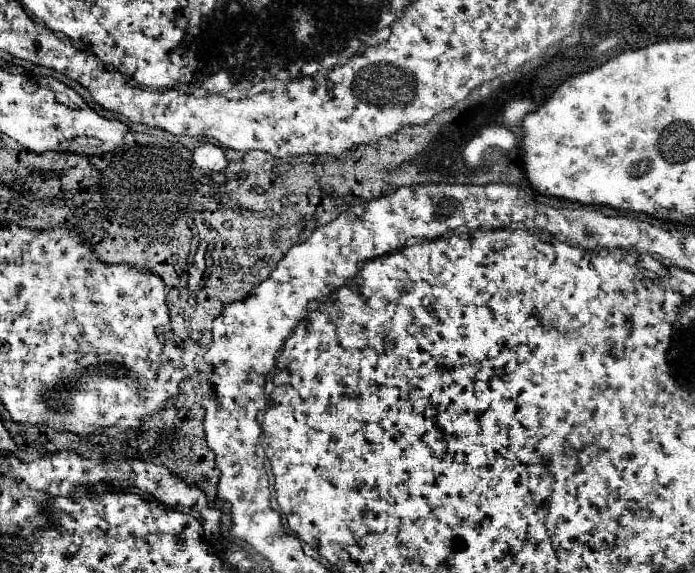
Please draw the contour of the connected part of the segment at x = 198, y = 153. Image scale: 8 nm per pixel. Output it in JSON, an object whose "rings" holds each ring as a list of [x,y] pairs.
{"rings":[[[202,143],[200,147],[194,149],[194,165],[198,169],[208,169],[208,171],[222,171],[228,165],[228,159],[224,155],[224,149],[214,145],[214,143]]]}

